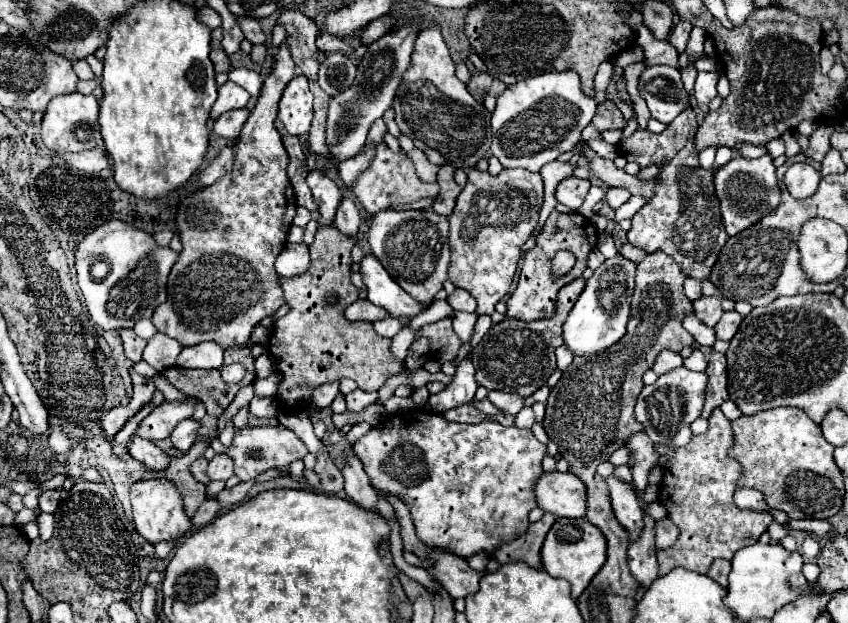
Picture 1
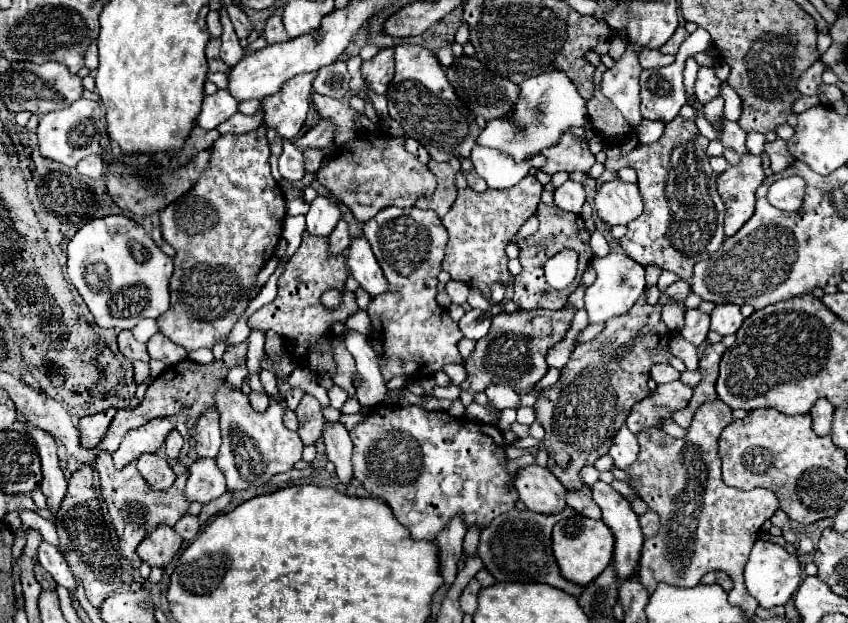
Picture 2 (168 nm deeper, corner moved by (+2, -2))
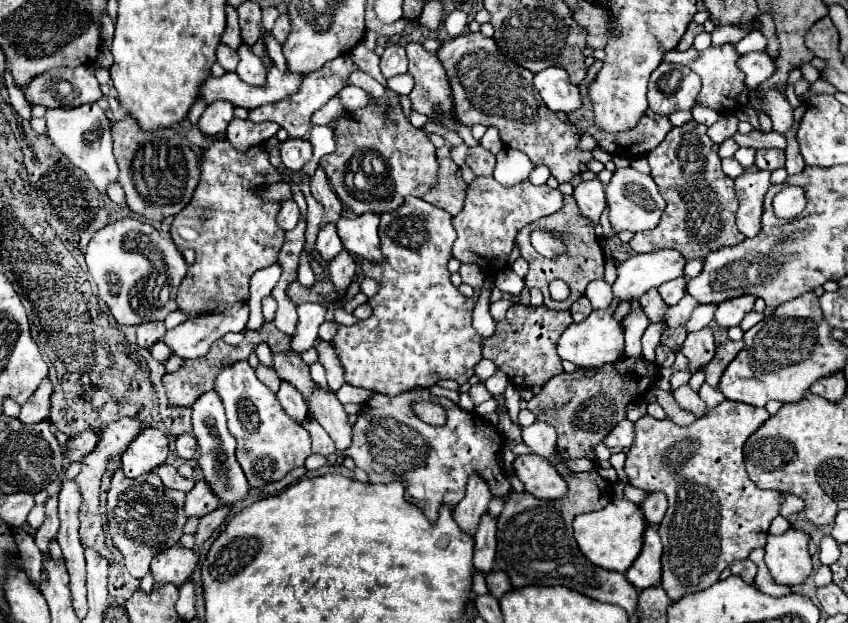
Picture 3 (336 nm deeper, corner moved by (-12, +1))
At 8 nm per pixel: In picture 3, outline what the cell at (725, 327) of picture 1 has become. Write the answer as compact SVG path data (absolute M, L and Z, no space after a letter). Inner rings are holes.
M750 294L746 296L740 296L740 298L732 298L732 300L726 300L722 304L718 304L718 310L716 310L716 322L718 326L722 328L730 328L730 326L738 326L742 322L742 318L752 312L754 308L754 300Z

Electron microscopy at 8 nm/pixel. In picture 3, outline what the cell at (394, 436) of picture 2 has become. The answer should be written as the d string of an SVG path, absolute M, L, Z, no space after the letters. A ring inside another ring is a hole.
M426 388L420 392L408 390L394 398L374 394L362 404L362 412L354 424L354 442L344 454L370 476L372 484L388 484L394 480L406 484L406 502L418 506L432 524L438 520L442 506L456 508L456 504L464 498L470 474L478 474L490 484L498 482L496 494L502 502L506 502L508 494L512 494L512 486L498 462L504 436L496 428L492 430L492 424L486 418L458 408L452 400L444 400L444 426L426 424L412 408L414 402L422 400L438 402Z

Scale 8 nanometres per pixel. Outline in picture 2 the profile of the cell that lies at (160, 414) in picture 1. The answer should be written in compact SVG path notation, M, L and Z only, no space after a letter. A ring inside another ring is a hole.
M156 419L156 421L148 421L148 425L128 431L118 451L112 455L116 469L124 469L128 463L136 461L144 453L156 453L172 429L174 429L174 421Z

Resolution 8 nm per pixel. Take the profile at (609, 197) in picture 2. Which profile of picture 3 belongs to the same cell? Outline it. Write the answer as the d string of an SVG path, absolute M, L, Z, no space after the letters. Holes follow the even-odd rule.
M620 168L614 172L610 184L606 186L606 200L610 204L610 224L616 232L622 230L632 230L632 232L642 232L650 230L658 224L666 202L658 192L656 182L648 174L640 174L634 168Z

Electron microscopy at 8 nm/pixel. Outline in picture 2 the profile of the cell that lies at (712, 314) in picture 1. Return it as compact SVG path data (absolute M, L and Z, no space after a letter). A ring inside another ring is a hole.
M690 309L684 313L684 327L680 329L680 335L690 341L694 347L700 347L704 341L706 341L706 335L708 335L708 327L710 327L710 321L708 321L708 313L702 313L698 309Z

